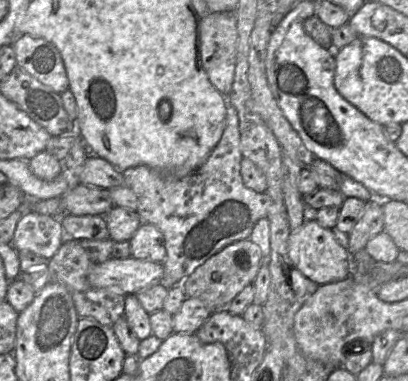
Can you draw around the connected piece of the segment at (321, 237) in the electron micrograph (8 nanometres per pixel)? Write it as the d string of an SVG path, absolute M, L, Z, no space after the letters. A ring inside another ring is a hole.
M316 220L305 221L299 229L292 231L289 237L289 257L305 277L319 286L336 283L350 276L350 252L337 239L333 230L321 227Z

